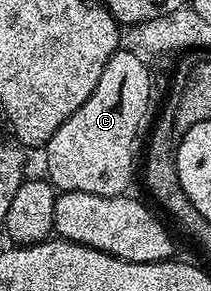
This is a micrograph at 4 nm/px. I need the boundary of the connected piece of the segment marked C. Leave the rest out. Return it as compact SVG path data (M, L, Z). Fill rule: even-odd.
M119 50L103 66L103 74L95 90L91 90L91 98L51 134L51 138L43 145L45 152L45 172L50 184L58 193L82 192L83 194L99 194L100 196L119 196L126 191L129 179L133 176L133 147L137 144L137 135L141 132L141 123L145 115L151 111L149 90L151 87L151 68L144 64L142 57L136 52Z

